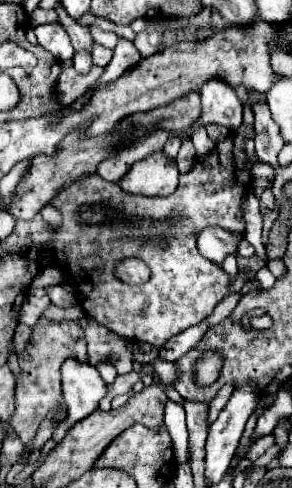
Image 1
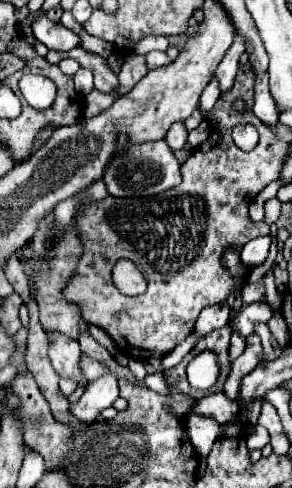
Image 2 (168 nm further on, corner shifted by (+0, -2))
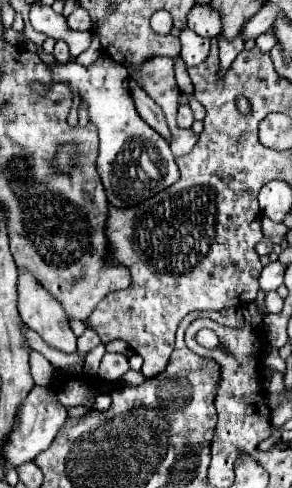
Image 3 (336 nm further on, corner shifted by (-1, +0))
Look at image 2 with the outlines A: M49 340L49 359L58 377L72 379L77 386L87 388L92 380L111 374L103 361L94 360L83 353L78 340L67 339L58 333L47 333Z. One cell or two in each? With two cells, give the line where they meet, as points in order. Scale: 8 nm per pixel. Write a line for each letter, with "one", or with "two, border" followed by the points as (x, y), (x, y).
A: two, border (82, 352), (79, 366), (89, 381)

